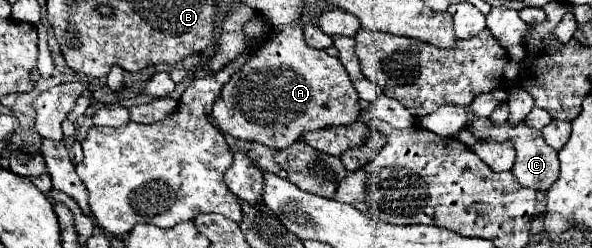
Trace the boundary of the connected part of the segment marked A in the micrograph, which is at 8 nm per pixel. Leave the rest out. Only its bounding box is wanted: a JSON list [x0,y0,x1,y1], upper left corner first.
[212,21,360,149]

